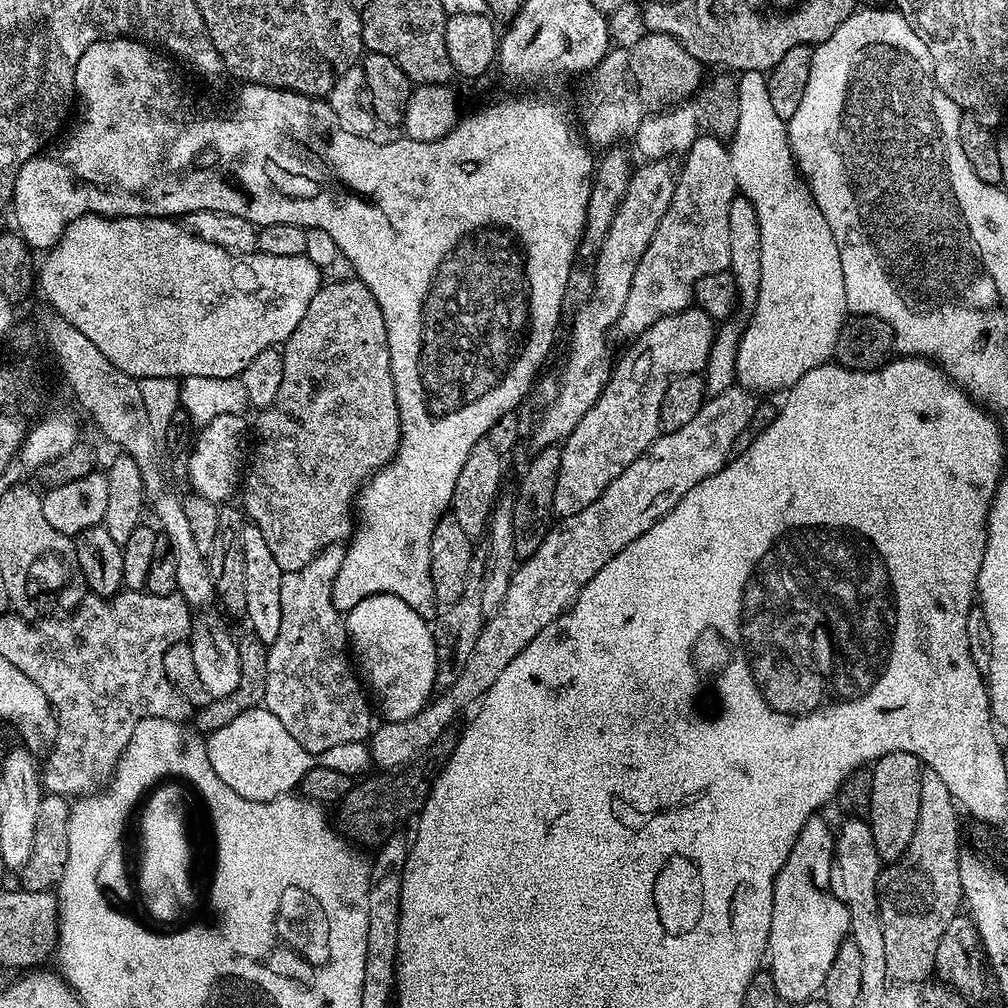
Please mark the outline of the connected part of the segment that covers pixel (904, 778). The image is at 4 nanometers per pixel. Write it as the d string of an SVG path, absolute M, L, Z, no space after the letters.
M895 752L875 761L870 769L873 776L873 793L870 794L866 819L872 825L874 846L878 846L881 861L891 862L899 859L909 846L914 826L917 825L922 765L914 754Z

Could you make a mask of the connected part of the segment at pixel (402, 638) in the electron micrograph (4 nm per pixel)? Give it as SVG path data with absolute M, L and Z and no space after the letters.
M374 594L358 602L354 610L346 613L346 627L351 655L359 671L368 675L368 680L372 683L371 695L378 708L380 703L380 708L384 711L383 719L402 722L406 718L414 718L414 714L422 711L429 700L433 699L436 688L436 637L429 621L410 606L406 606L402 598L394 598L394 594Z

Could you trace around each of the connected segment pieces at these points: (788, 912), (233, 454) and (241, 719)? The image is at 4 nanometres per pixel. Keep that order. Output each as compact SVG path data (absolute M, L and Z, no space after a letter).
M817 814L804 823L798 842L794 842L774 881L774 914L766 960L772 963L776 993L785 1005L803 1005L823 989L838 946L850 936L850 914L839 895L828 889L828 883L834 880L834 832L822 817Z
M222 414L214 418L208 424L199 429L190 451L187 453L188 459L188 480L192 483L191 491L200 495L202 498L212 500L213 503L221 505L233 499L232 495L237 495L238 489L242 484L242 469L246 464L246 448L244 452L244 439L249 439L250 424L248 424L243 415Z
M263 706L243 711L226 726L209 733L207 740L206 756L217 778L233 795L252 803L289 795L314 766L313 753L291 737L290 730Z

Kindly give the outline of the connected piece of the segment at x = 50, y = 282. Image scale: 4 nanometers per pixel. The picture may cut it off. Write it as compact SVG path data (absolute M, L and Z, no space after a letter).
M83 216L66 226L59 242L47 249L45 256L48 257L44 265L38 268L38 288L56 307L53 308L55 315L65 316L74 327L82 330L82 334L86 334L86 338L90 338L90 342L94 342L94 346L98 346L98 350L102 350L102 354L106 354L106 358L110 358L110 362L114 362L114 366L118 366L118 370L135 376L137 381L142 378L183 378L192 375L222 379L239 377L258 354L267 348L283 345L290 334L294 334L298 322L302 322L302 314L306 314L306 306L310 306L314 294L318 294L322 287L322 270L308 256L275 256L259 250L234 254L222 246L206 242L201 236L192 235L175 219L166 216Z

